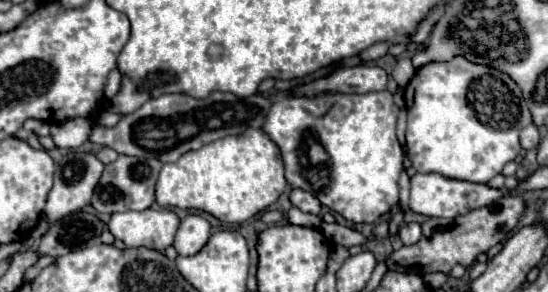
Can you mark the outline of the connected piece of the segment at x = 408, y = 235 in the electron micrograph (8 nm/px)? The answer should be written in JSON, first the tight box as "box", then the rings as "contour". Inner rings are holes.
{"box":[398,223,422,245],"contour":[[[408,223],[408,225],[402,225],[400,231],[398,231],[400,239],[404,241],[404,245],[414,245],[420,241],[422,237],[422,229],[420,229],[420,223]]]}

